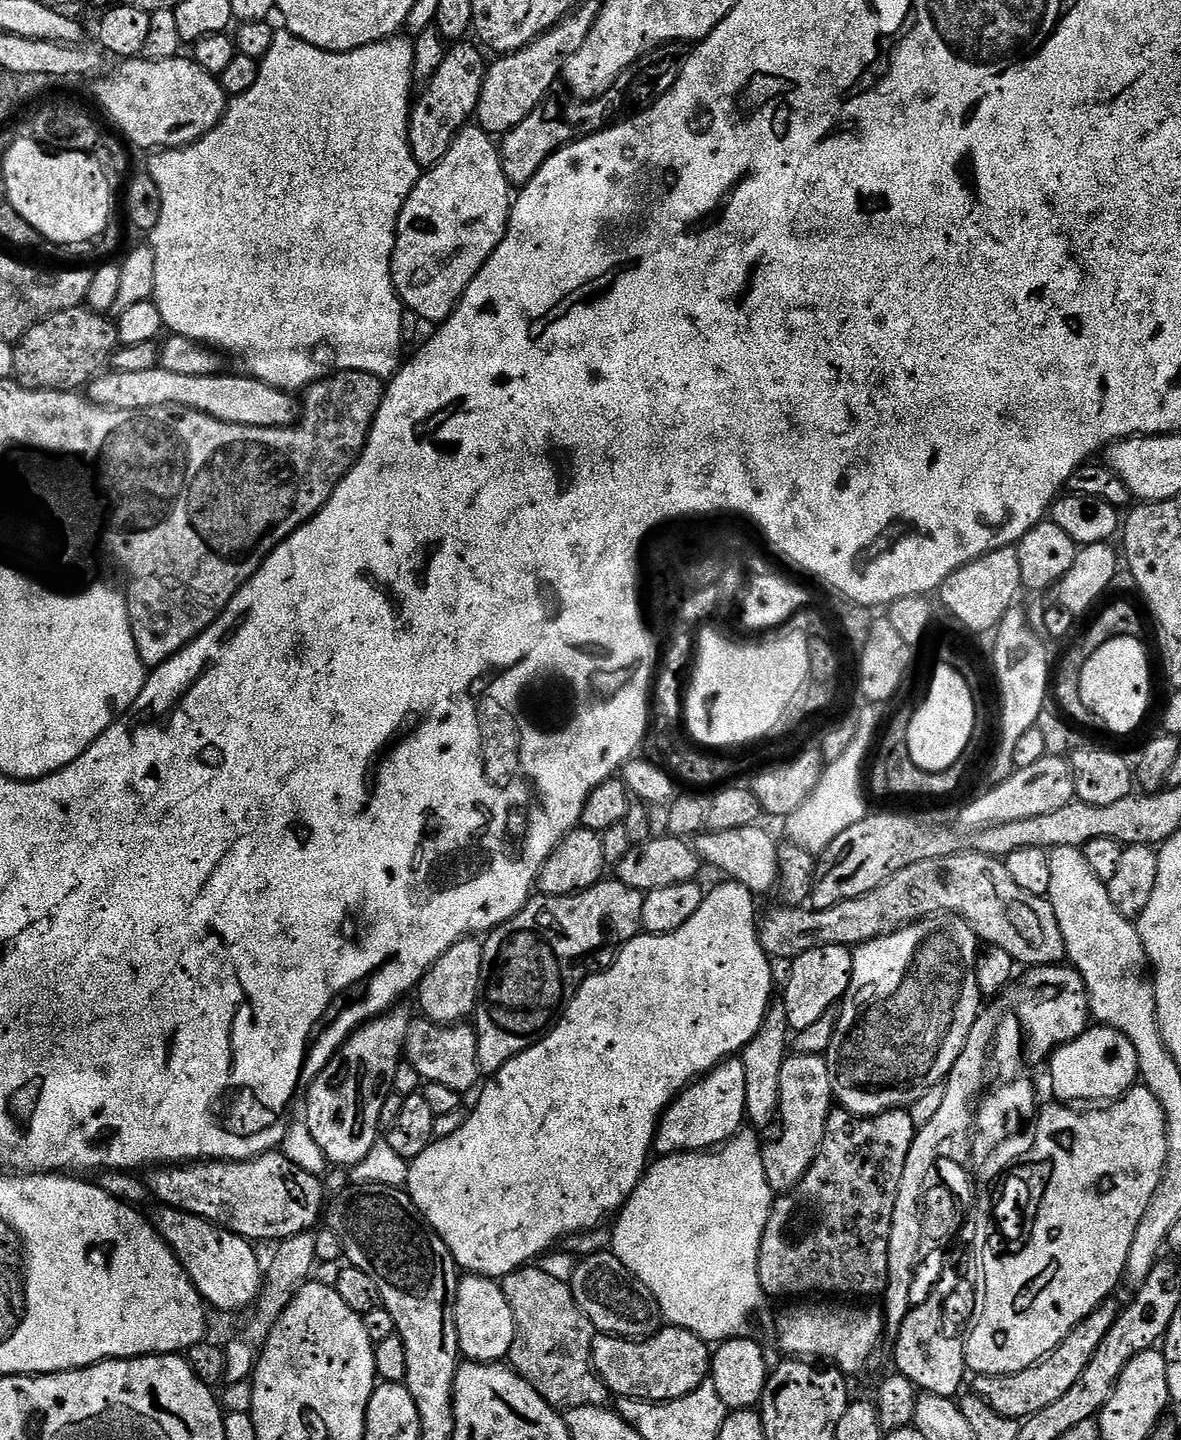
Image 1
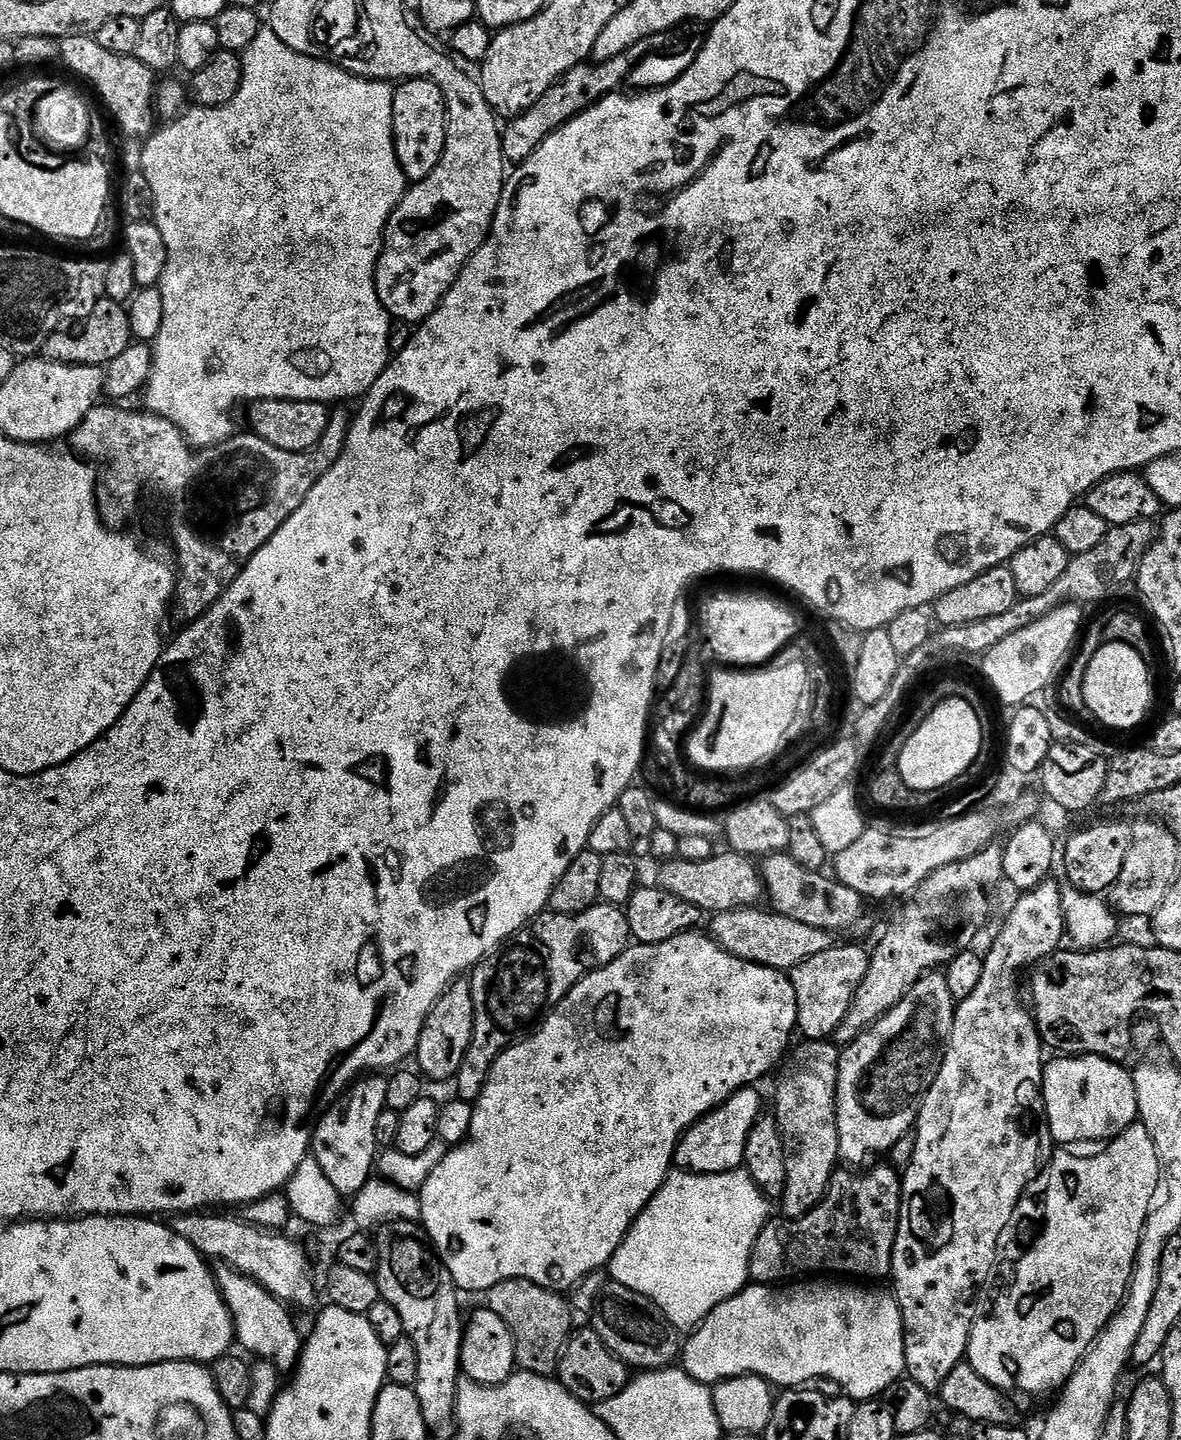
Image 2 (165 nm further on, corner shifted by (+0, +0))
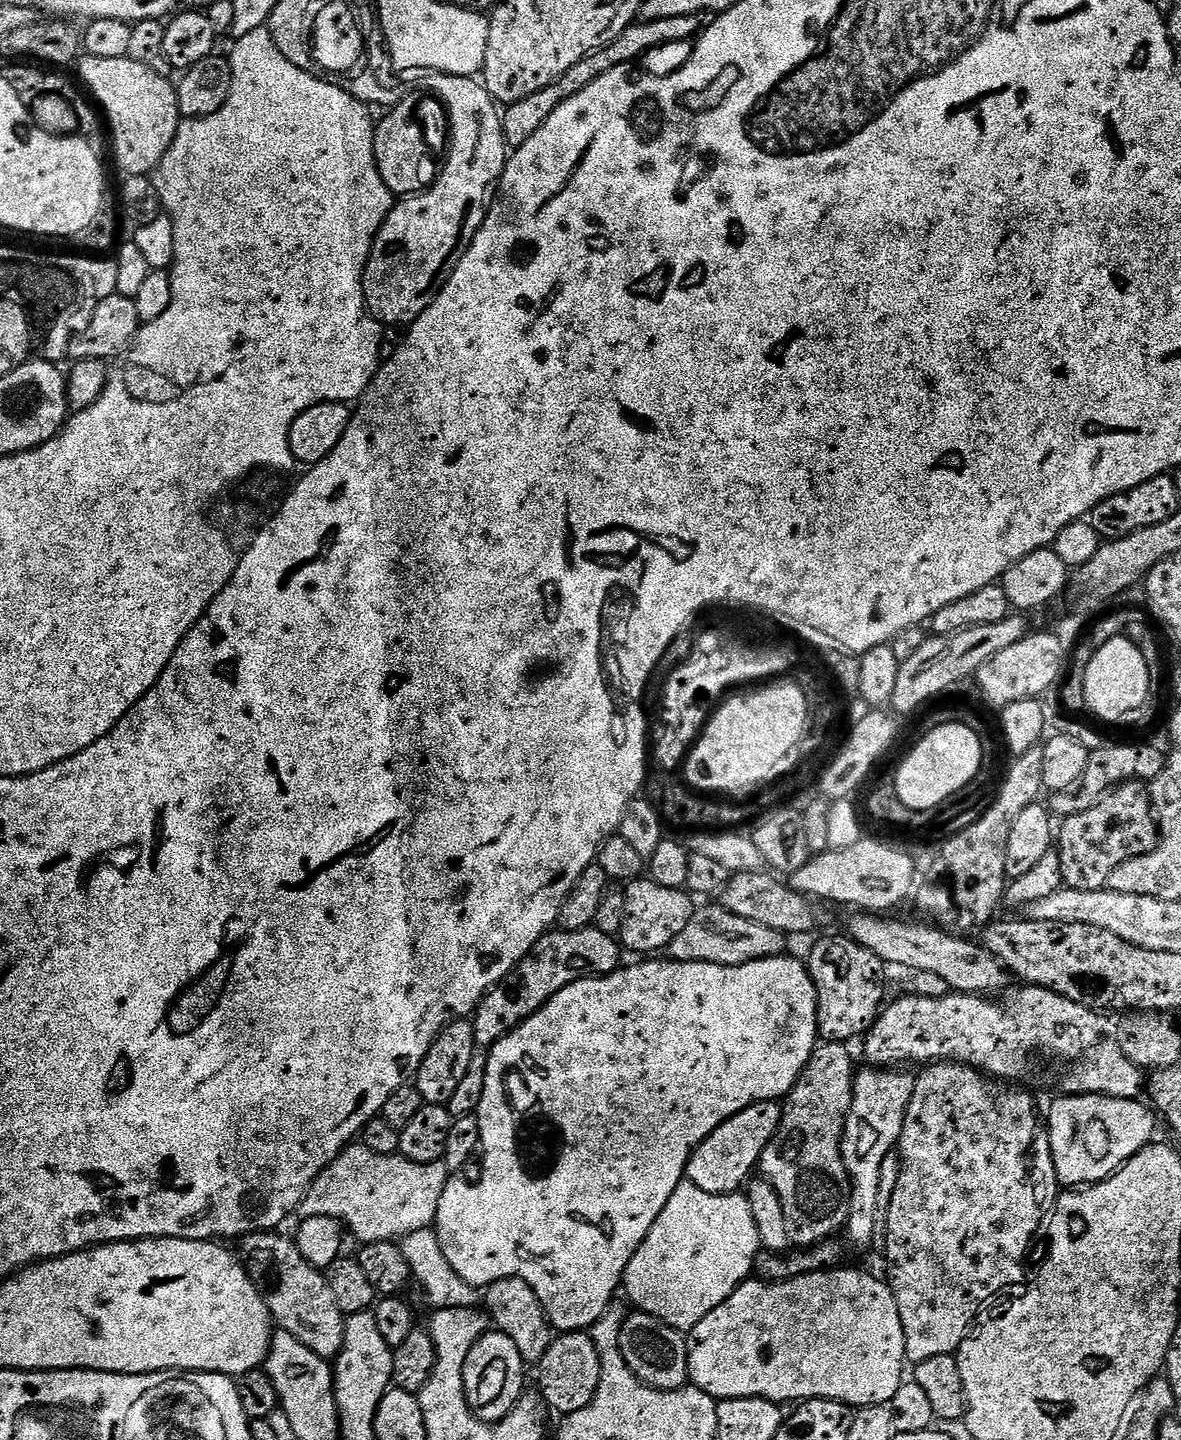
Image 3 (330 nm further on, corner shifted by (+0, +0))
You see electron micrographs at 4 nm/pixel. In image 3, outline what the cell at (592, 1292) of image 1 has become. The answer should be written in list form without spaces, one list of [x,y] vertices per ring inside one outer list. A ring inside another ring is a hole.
[[[639,1310],[629,1311],[620,1327],[620,1349],[626,1366],[638,1379],[661,1392],[678,1392],[689,1383],[688,1342],[685,1333]]]

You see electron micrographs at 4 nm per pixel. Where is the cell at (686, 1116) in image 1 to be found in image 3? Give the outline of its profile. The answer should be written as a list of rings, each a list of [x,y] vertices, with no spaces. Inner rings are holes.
[[[763,1100],[746,1106],[746,1110],[722,1122],[714,1134],[707,1136],[697,1148],[692,1149],[686,1179],[698,1186],[698,1190],[706,1190],[710,1194],[739,1193],[757,1171],[762,1150],[766,1150],[774,1138],[781,1118],[782,1107],[777,1101]]]

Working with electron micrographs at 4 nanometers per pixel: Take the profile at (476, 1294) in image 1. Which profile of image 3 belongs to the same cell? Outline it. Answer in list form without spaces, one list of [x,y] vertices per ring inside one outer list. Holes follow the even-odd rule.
[[[495,1330],[485,1332],[483,1338],[470,1350],[464,1367],[464,1393],[468,1399],[468,1405],[472,1408],[472,1413],[483,1424],[499,1424],[502,1418],[506,1418],[514,1411],[516,1403],[526,1392],[524,1371],[526,1371],[526,1365],[522,1354],[518,1354],[518,1346],[514,1346],[514,1342],[510,1342],[510,1338],[506,1338],[506,1334],[501,1332]]]

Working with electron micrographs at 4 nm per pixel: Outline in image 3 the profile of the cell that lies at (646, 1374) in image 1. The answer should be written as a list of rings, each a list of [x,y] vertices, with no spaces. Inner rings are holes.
[[[587,1331],[562,1332],[553,1339],[552,1345],[542,1354],[538,1365],[540,1371],[539,1395],[545,1405],[559,1414],[569,1416],[582,1406],[590,1406],[598,1390],[598,1378],[602,1378],[602,1362],[598,1362],[598,1346],[594,1346]]]

